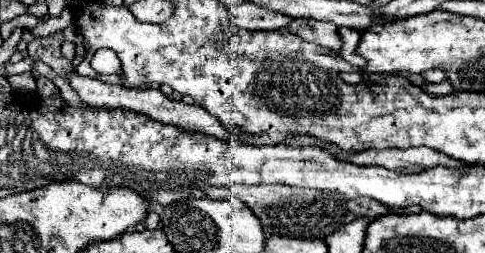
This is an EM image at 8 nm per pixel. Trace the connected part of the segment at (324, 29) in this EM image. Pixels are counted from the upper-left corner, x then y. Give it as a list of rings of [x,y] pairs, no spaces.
[[[293,19],[293,25],[289,27],[289,31],[299,35],[305,41],[323,45],[325,49],[329,49],[337,55],[343,49],[343,39],[339,35],[339,27],[335,27],[335,25],[329,25],[329,23],[323,23],[323,21],[311,21],[311,19],[309,21]]]

